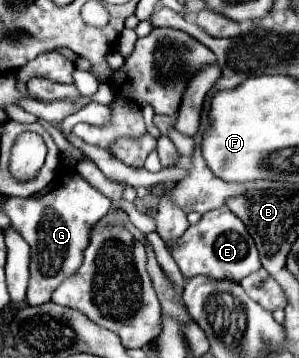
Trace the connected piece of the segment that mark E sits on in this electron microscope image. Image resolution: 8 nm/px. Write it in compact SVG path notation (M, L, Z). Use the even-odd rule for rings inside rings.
M218 208L218 210L206 212L202 216L202 220L196 226L190 226L182 234L182 238L174 240L168 246L168 250L186 278L204 274L204 276L210 276L216 280L240 282L244 276L248 276L260 268L258 250L256 250L252 236L248 234L242 220L238 216L234 216L228 208Z

